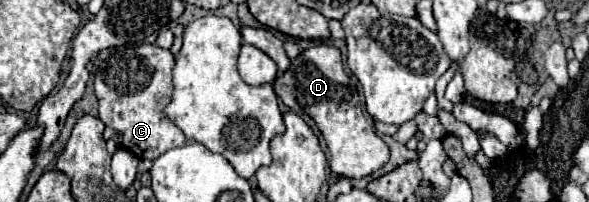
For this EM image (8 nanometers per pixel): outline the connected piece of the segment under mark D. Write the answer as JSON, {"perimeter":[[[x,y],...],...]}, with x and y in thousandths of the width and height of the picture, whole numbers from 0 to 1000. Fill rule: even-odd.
{"perimeter":[[[545,218],[542,238],[518,248],[494,307],[491,356],[470,376],[463,436],[494,554],[508,545],[535,594],[555,703],[565,861],[586,881],[620,881],[660,802],[660,733],[620,594],[610,535],[610,465],[596,386],[586,366],[579,257],[572,238]]]}

